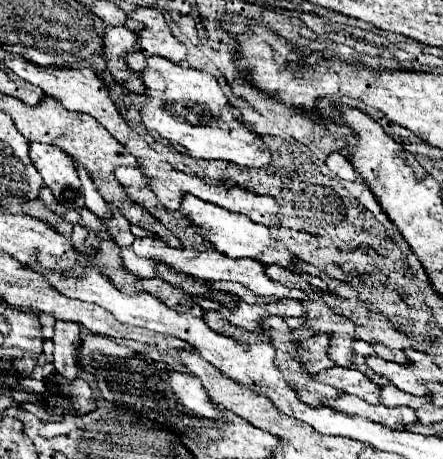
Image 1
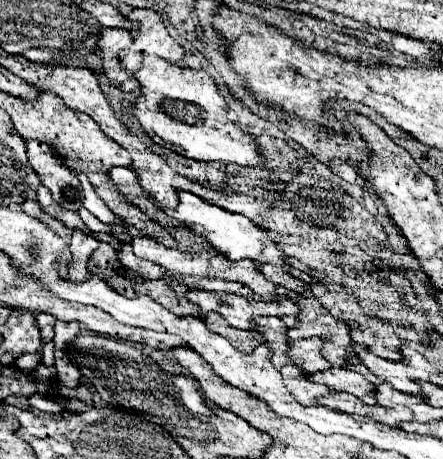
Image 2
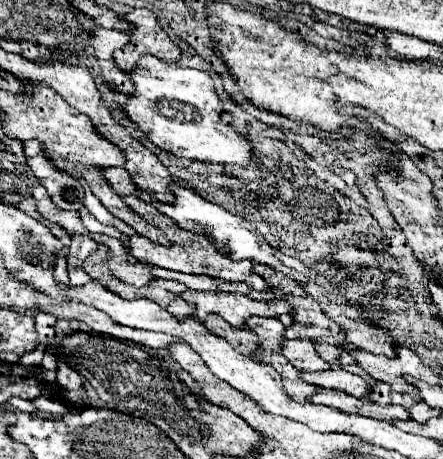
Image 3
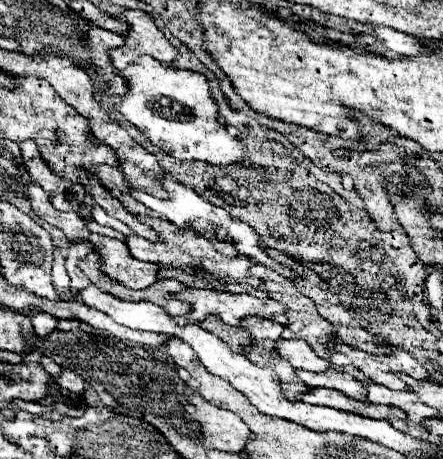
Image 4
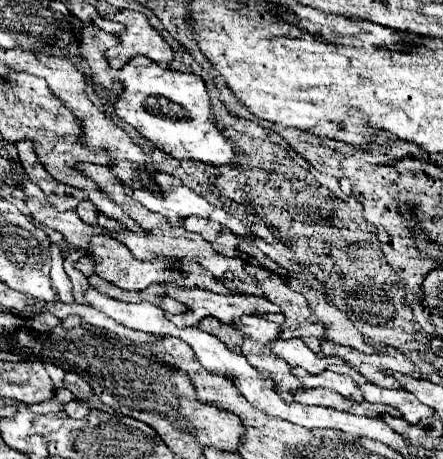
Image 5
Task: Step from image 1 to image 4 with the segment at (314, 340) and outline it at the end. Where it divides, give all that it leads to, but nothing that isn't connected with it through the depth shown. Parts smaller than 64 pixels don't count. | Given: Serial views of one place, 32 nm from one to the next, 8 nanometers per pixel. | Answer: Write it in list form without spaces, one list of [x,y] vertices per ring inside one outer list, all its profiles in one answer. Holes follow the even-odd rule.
[[[278,340],[274,348],[294,368],[304,368],[308,372],[324,372],[330,368],[330,362],[318,358],[304,340]]]

